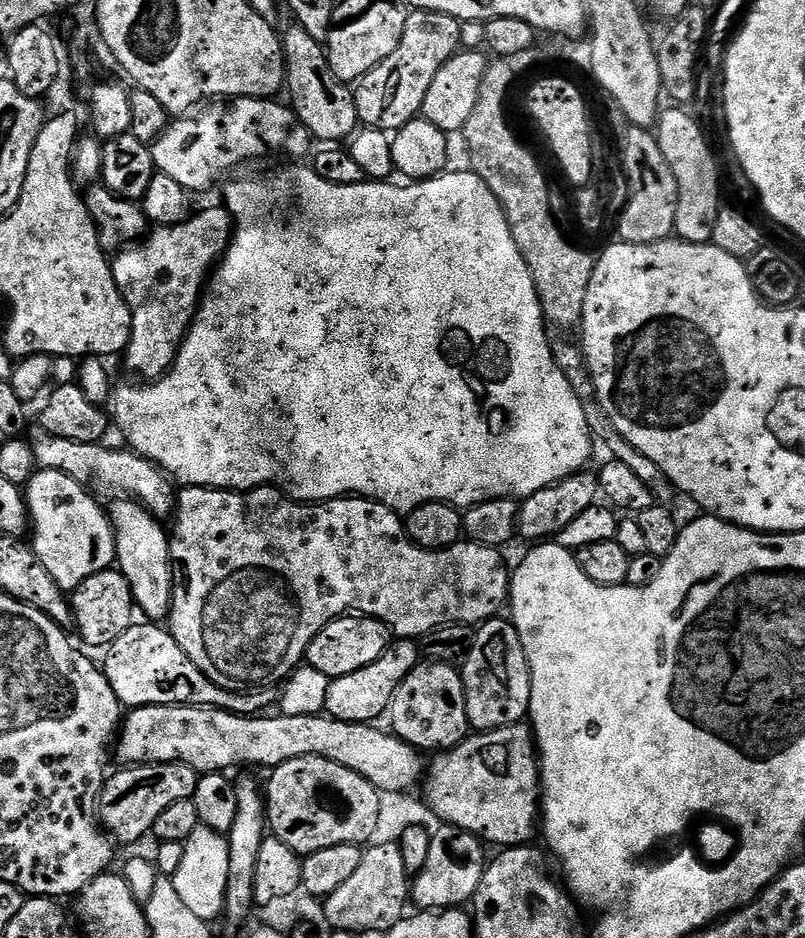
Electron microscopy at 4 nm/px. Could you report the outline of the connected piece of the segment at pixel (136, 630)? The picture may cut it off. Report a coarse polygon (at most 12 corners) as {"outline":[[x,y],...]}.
{"outline":[[133,623],[103,674],[125,709],[259,716],[279,687],[239,692],[190,662],[167,627]]}

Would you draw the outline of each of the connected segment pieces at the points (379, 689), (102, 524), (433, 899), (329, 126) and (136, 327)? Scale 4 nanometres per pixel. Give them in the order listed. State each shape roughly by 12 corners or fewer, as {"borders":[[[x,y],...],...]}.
{"borders":[[[393,639],[370,666],[330,679],[323,711],[379,721],[416,669],[417,641]],[[70,474],[26,485],[32,549],[66,594],[116,564],[109,513]],[[441,823],[410,900],[420,910],[467,905],[486,867],[470,830]],[[283,29],[286,93],[317,141],[347,141],[353,89],[319,40]],[[227,207],[153,227],[111,261],[128,368],[171,370],[232,242]]]}

